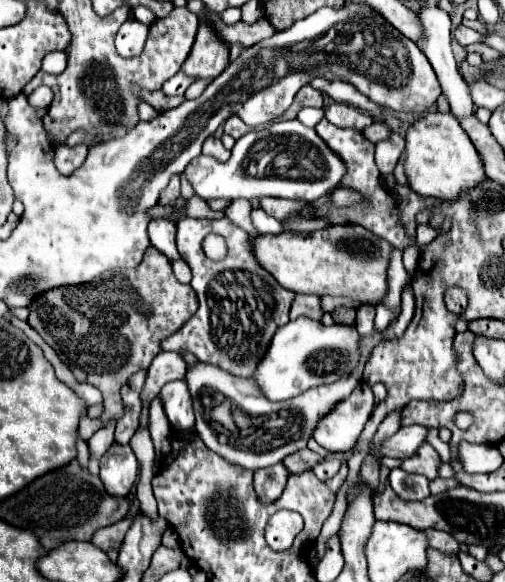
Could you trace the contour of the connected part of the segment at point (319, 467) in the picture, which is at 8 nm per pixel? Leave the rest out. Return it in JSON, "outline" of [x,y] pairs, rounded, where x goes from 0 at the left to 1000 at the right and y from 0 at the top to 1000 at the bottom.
{"outline":[[[693,777],[689,780],[650,780],[646,787],[642,787],[642,794],[634,794],[634,797],[626,797],[622,801],[622,814],[626,814],[626,821],[630,825],[650,825],[650,821],[657,821],[665,811],[669,811],[669,804],[673,804],[673,790],[689,790],[693,787]]]}

